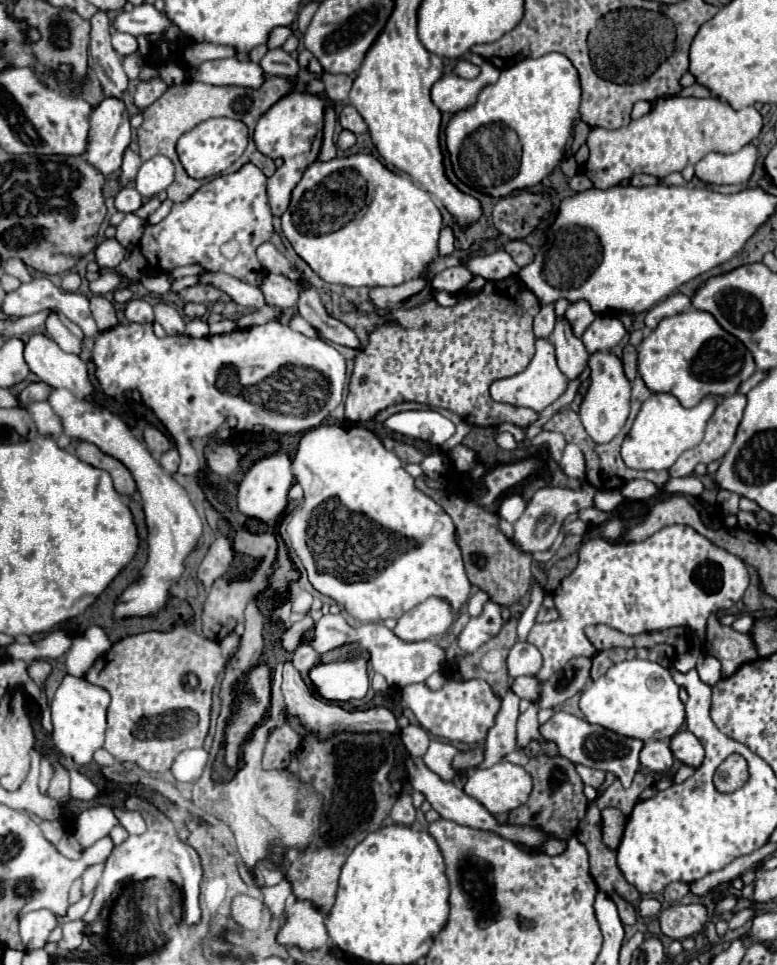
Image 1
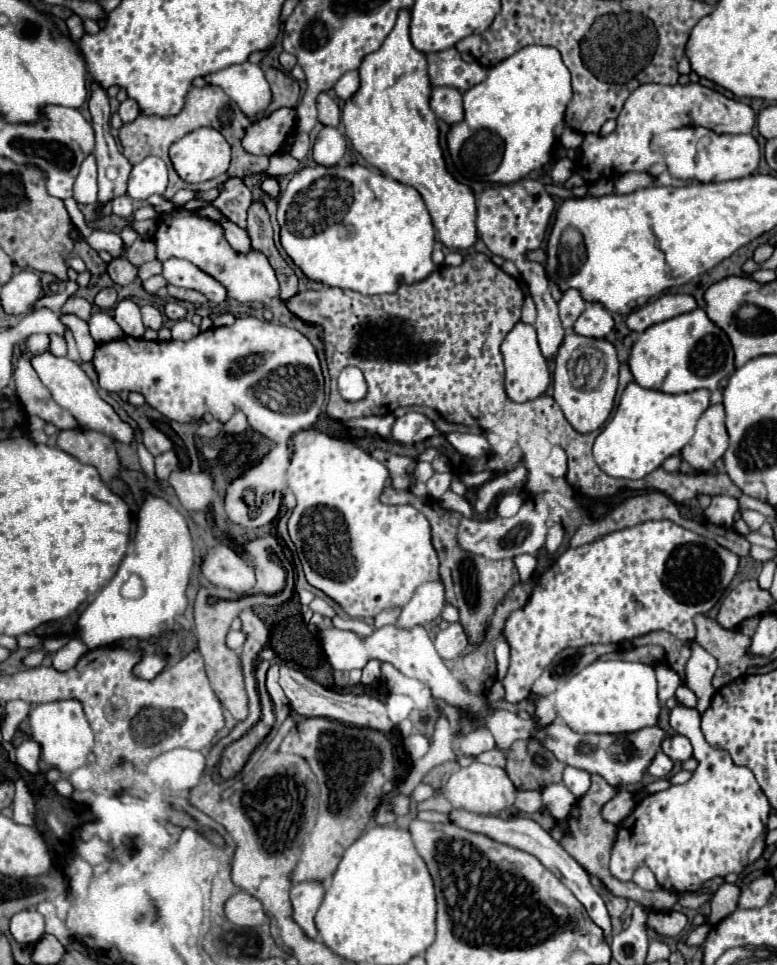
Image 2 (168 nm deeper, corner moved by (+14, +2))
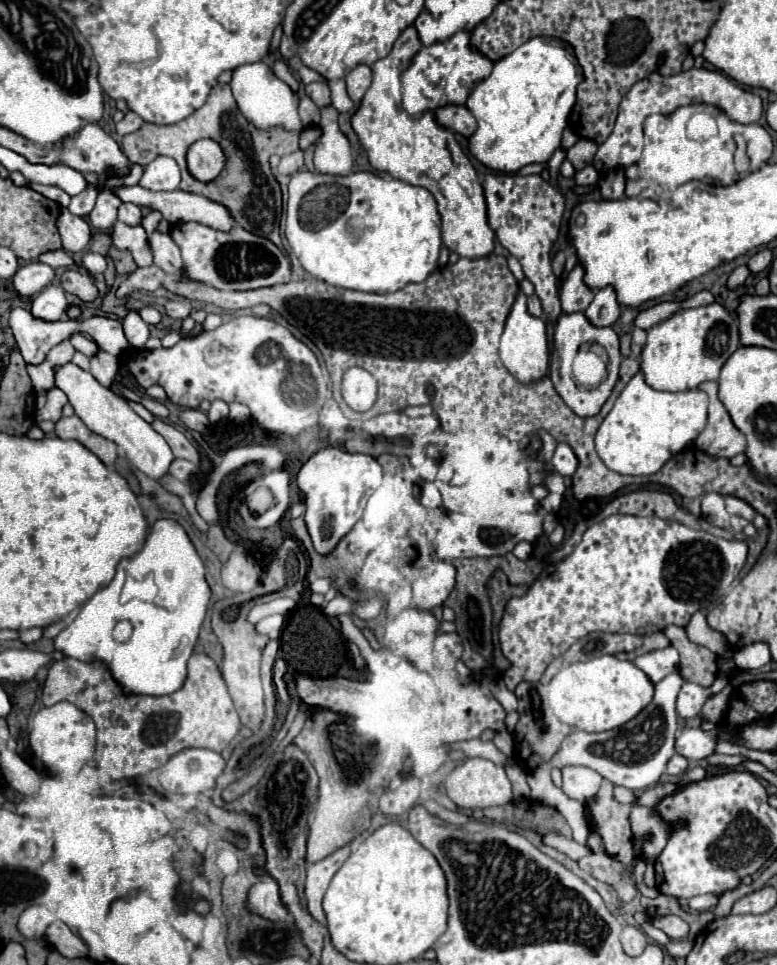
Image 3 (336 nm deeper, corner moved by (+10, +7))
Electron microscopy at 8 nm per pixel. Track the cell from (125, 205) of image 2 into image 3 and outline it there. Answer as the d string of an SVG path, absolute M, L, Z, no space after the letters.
M122 203L118 209L118 219L128 225L138 225L142 221L142 209L134 203Z

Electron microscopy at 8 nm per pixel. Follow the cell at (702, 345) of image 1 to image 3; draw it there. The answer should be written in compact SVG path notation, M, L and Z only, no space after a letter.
M710 303L696 309L686 309L680 313L674 313L672 317L660 321L648 331L648 341L642 349L640 357L640 369L646 379L646 383L652 389L660 391L688 391L696 389L704 381L716 381L720 377L720 369L728 361L728 357L740 347L738 343L738 321L734 315L730 315L722 305Z

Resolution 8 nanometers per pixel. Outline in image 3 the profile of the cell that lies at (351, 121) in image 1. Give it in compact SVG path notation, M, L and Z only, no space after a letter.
M310 83L306 85L306 93L320 109L330 105L330 89L326 83Z

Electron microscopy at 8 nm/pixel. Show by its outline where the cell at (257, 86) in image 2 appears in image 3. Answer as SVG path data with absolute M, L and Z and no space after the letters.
M264 61L246 63L246 65L236 67L232 71L230 87L238 103L238 109L244 113L244 117L248 117L248 121L252 121L252 125L260 129L278 127L278 125L288 131L302 129L300 117L298 117L298 93L294 93L284 81L280 81Z

